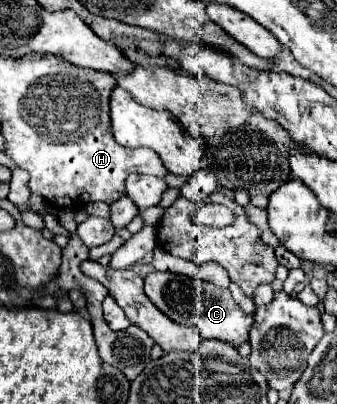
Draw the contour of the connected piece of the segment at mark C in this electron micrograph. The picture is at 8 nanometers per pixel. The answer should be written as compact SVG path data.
M151 272L145 276L145 292L165 316L171 316L171 320L177 324L199 328L205 338L221 338L233 346L249 340L253 318L237 306L229 290L173 272Z

